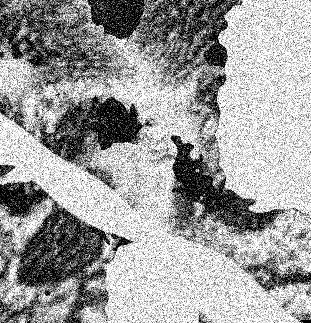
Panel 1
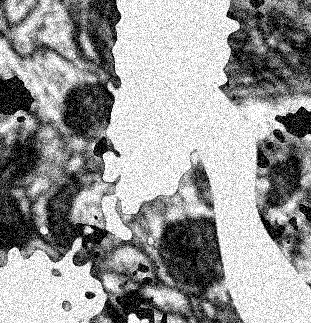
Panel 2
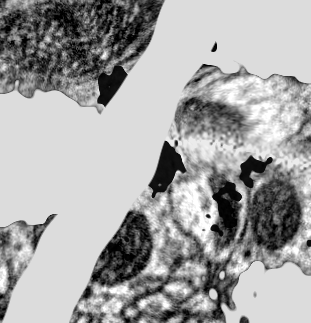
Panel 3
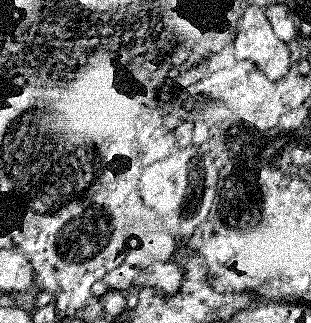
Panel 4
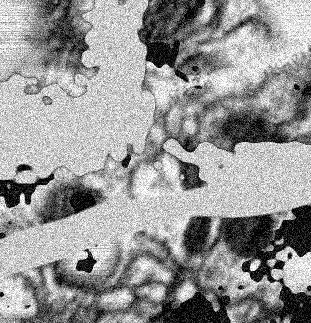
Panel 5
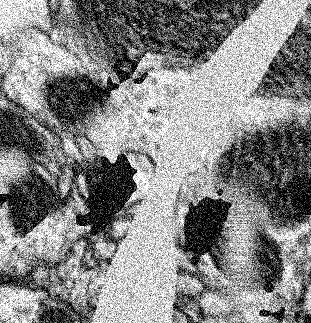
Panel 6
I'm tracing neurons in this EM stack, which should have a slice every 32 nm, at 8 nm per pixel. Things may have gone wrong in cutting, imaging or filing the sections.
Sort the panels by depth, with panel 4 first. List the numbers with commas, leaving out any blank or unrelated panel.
4, 3, 6, 1, 5, 2

